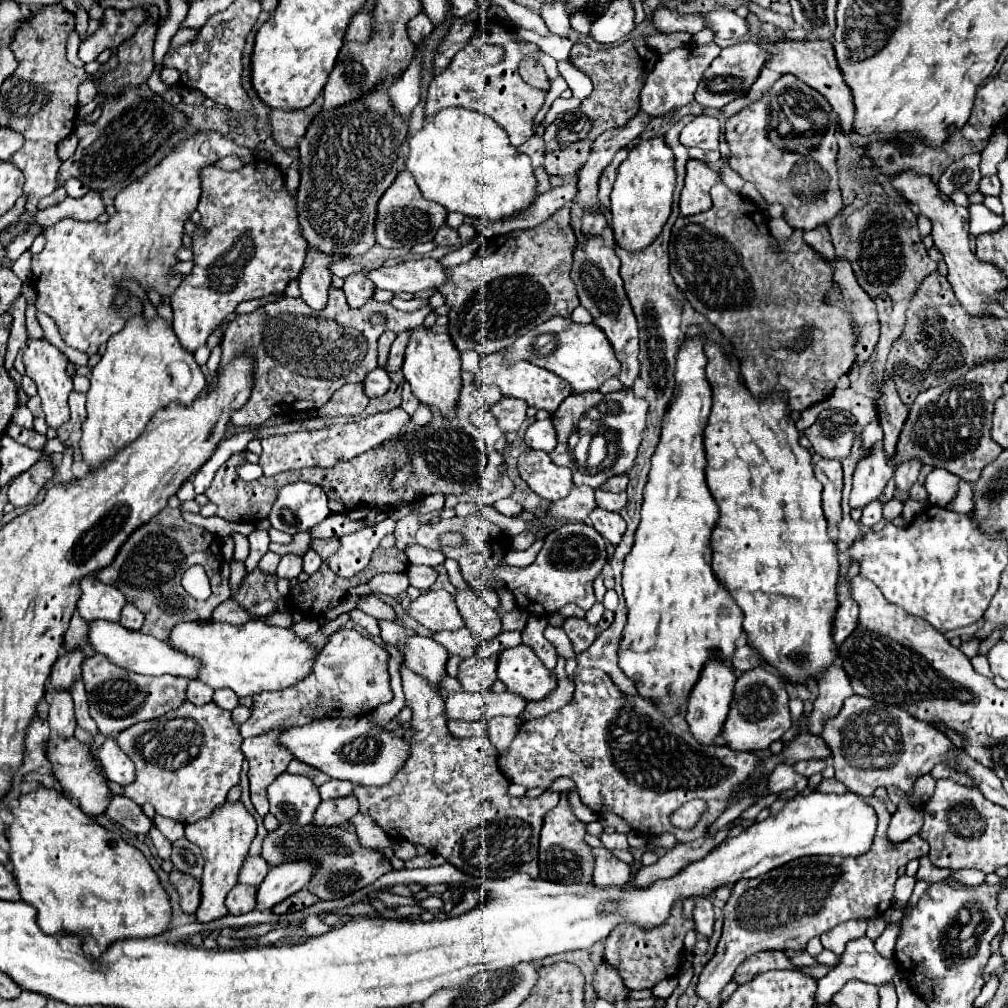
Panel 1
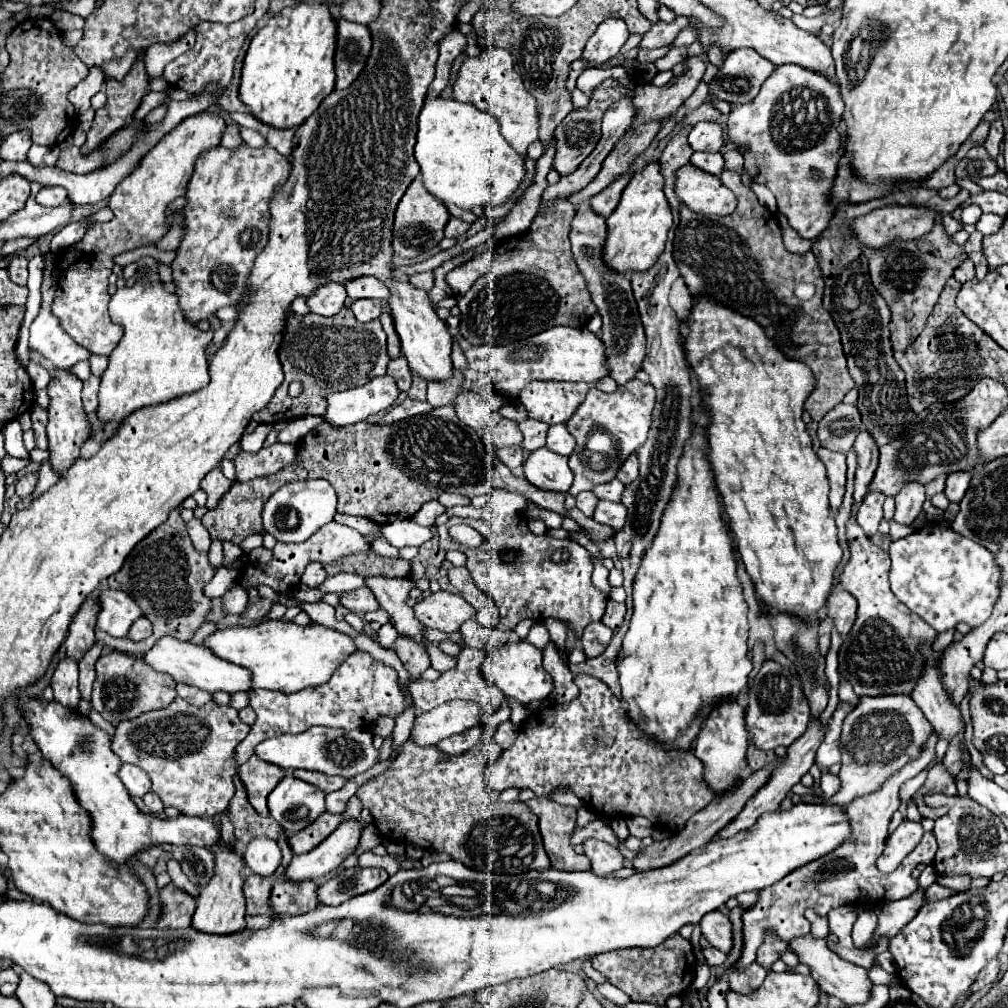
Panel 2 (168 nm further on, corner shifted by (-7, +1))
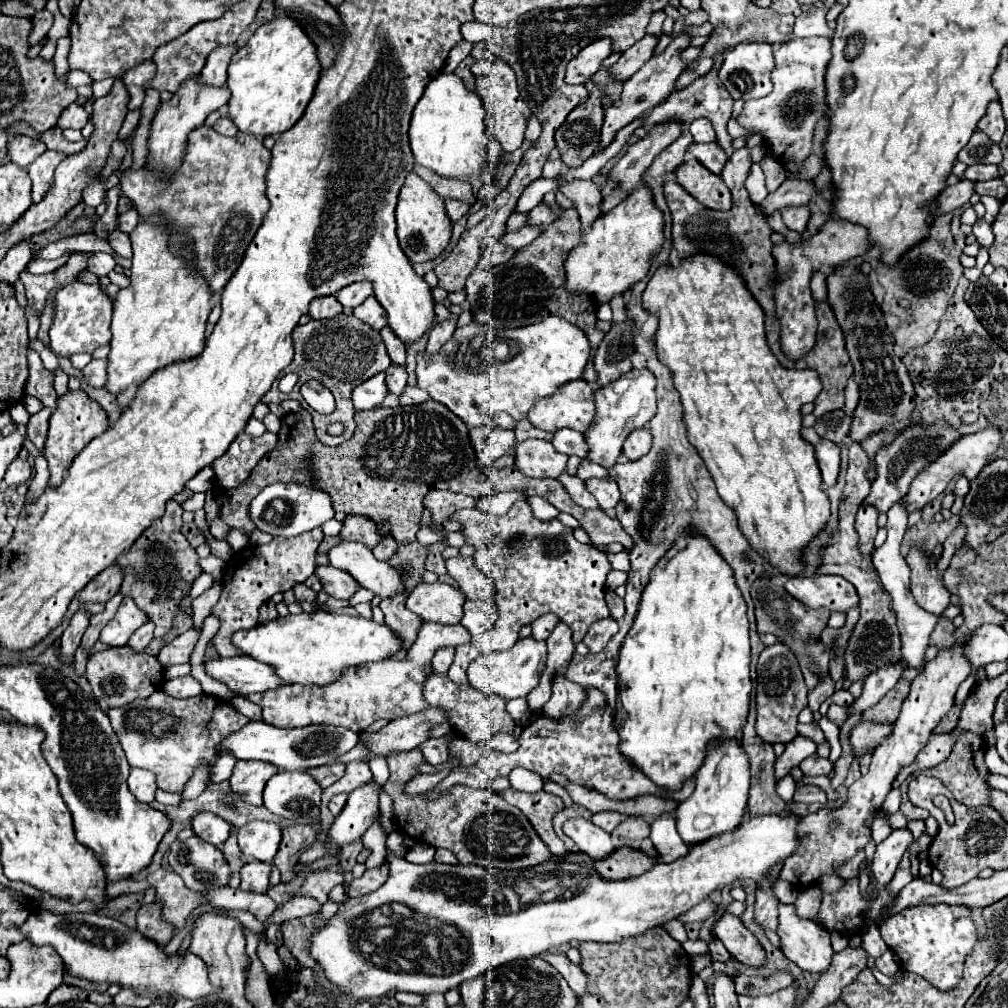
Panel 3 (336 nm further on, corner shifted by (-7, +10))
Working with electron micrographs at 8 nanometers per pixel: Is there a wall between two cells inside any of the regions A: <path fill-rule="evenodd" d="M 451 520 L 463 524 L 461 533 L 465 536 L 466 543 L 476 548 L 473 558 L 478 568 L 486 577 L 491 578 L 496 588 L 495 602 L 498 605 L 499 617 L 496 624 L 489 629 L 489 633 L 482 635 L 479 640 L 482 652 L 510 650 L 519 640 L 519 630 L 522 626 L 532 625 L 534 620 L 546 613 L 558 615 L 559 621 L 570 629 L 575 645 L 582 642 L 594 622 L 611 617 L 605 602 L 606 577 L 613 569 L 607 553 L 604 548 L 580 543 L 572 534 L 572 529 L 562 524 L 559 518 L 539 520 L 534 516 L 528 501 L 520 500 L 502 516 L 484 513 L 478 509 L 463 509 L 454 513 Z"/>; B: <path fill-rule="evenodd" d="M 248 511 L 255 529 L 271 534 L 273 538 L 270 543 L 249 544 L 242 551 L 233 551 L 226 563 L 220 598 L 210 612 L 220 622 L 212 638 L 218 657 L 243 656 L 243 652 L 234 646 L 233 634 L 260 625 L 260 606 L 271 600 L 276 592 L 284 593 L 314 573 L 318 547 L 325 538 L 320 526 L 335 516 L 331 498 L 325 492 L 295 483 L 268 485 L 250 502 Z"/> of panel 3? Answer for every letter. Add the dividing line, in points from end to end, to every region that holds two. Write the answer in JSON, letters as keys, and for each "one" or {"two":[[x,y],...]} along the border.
{"A":"one","B":{"two":[[319,527],[303,531],[291,537],[273,537]]}}

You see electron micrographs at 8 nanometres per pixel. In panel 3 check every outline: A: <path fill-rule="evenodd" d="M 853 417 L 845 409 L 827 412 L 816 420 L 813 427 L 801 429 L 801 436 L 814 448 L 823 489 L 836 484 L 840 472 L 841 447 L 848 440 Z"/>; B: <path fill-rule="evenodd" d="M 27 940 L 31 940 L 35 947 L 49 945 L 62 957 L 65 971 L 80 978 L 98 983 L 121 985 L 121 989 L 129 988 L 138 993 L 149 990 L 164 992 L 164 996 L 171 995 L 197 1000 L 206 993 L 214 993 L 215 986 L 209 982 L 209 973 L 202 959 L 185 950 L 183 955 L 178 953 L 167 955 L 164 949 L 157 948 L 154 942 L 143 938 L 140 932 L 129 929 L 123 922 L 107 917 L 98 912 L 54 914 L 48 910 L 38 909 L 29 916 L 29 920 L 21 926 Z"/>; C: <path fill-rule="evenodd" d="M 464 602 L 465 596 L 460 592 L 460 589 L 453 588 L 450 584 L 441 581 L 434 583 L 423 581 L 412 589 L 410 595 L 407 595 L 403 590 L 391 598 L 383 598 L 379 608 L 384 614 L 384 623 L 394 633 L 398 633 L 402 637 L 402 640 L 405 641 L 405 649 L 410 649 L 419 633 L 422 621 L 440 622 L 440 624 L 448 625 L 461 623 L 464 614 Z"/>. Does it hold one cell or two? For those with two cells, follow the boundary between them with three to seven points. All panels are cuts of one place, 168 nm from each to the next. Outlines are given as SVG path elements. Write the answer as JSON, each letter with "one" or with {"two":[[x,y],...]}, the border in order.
{"A":{"two":[[813,427],[822,438],[832,441],[839,446]]},"B":"one","C":{"two":[[407,595],[404,604],[422,620]]}}

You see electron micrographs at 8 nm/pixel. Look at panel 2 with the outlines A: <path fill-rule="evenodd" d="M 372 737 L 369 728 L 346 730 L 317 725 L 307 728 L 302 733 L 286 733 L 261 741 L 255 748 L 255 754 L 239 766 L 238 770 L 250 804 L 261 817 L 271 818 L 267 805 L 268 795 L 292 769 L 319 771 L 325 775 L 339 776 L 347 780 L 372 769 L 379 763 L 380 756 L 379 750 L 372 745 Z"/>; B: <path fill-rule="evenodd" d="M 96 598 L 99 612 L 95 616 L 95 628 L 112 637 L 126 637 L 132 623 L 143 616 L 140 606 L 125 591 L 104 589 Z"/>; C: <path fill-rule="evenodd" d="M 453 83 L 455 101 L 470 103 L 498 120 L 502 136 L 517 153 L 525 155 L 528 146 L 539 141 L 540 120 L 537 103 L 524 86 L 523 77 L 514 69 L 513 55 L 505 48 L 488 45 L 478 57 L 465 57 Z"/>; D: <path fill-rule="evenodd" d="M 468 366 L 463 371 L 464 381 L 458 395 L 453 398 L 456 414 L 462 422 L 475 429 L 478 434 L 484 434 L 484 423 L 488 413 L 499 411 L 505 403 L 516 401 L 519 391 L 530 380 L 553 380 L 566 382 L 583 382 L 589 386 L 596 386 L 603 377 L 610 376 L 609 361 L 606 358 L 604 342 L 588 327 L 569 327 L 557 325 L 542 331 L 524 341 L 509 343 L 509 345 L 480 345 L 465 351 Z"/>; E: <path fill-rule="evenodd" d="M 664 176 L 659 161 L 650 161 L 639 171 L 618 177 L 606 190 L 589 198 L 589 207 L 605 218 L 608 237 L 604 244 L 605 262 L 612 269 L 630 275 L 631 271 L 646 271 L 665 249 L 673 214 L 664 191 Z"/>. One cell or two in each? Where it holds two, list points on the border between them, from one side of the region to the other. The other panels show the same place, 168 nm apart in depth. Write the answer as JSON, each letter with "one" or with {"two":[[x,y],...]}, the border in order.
{"A":{"two":[[255,755],[278,764],[287,771]]},"B":"one","C":"one","D":"one","E":{"two":[[630,175],[620,193],[617,205],[605,218]]}}

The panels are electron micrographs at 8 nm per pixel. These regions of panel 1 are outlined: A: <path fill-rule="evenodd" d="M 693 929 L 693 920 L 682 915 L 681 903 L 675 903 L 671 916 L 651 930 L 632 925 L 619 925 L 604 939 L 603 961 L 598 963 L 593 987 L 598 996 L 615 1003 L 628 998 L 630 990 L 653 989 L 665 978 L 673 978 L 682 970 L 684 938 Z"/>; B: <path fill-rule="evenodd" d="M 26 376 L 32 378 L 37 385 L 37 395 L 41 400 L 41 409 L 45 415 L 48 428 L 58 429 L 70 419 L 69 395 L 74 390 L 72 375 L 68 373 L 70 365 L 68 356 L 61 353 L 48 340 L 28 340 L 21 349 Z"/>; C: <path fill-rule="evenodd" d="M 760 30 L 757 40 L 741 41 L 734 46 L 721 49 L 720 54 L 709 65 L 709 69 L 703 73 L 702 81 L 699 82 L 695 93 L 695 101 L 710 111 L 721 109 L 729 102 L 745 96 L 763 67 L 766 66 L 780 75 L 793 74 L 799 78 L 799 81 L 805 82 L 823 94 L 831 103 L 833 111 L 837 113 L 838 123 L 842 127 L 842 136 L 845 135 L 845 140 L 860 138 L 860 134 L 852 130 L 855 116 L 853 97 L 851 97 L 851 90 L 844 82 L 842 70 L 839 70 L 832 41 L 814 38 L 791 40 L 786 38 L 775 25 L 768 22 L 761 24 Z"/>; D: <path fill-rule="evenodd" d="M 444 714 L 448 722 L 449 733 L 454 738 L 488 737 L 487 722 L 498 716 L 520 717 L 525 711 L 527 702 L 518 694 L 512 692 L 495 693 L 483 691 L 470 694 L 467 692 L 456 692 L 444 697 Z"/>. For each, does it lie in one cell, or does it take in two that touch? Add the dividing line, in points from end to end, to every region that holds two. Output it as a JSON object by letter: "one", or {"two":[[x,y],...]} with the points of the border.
{"A":{"two":[[603,961],[617,971],[629,991]]},"B":"one","C":{"two":[[757,40],[757,44],[764,51],[765,65]]},"D":{"two":[[486,722],[484,720],[467,721],[457,719],[448,723]]}}

